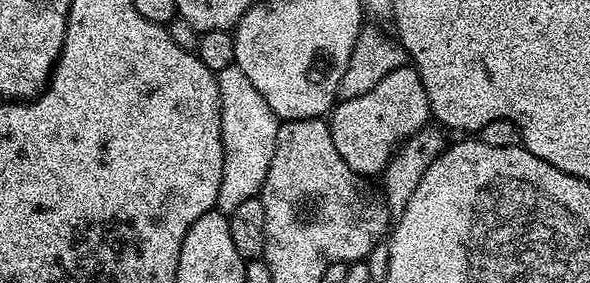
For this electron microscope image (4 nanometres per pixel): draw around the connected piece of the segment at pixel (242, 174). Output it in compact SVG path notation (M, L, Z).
M238 66L222 69L216 75L216 84L220 90L220 112L222 113L222 145L224 146L224 164L222 165L222 185L218 185L218 197L215 210L231 213L242 205L242 201L250 201L257 198L266 181L266 173L270 173L270 161L274 161L274 149L281 120L266 105L262 93L250 85L246 73Z

